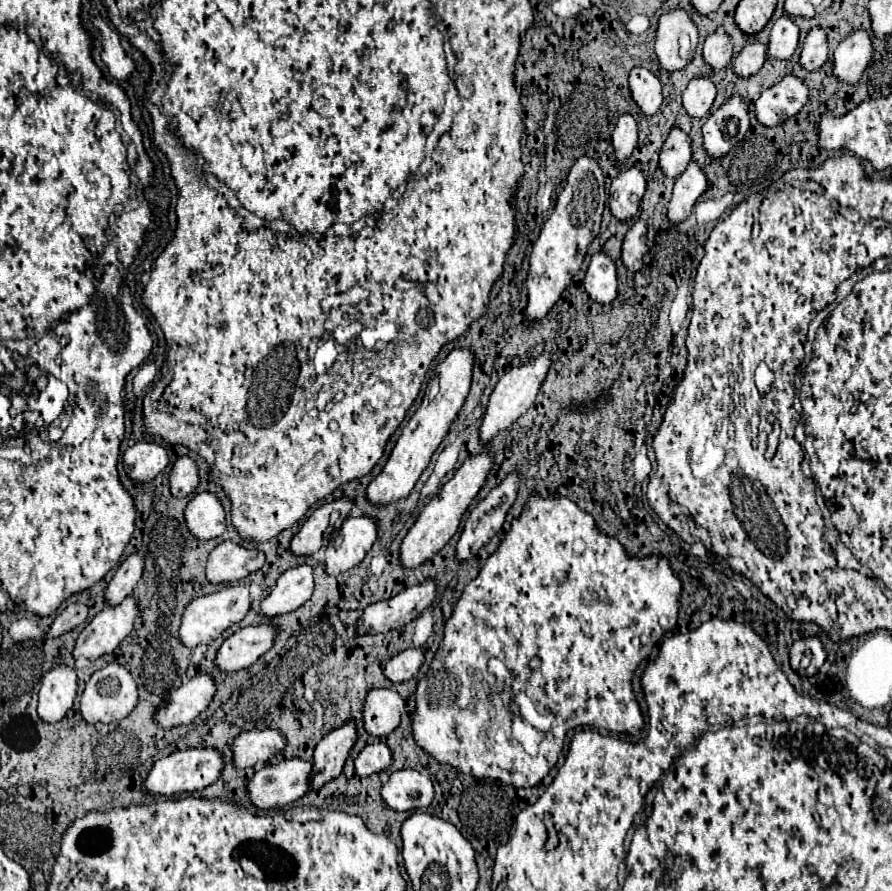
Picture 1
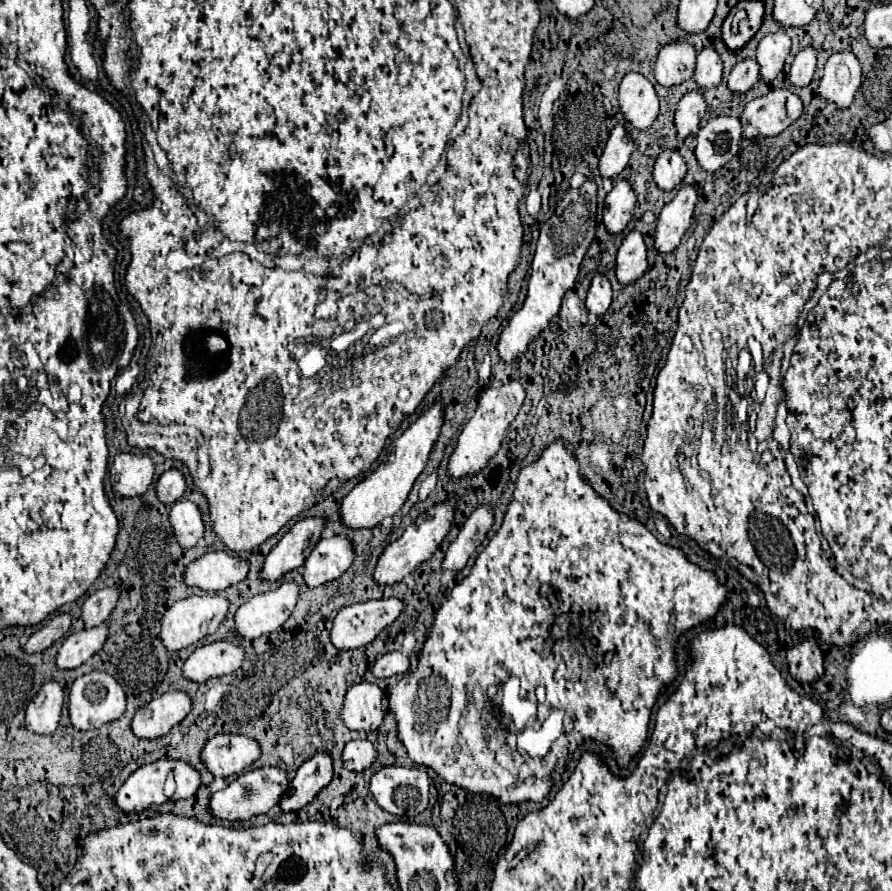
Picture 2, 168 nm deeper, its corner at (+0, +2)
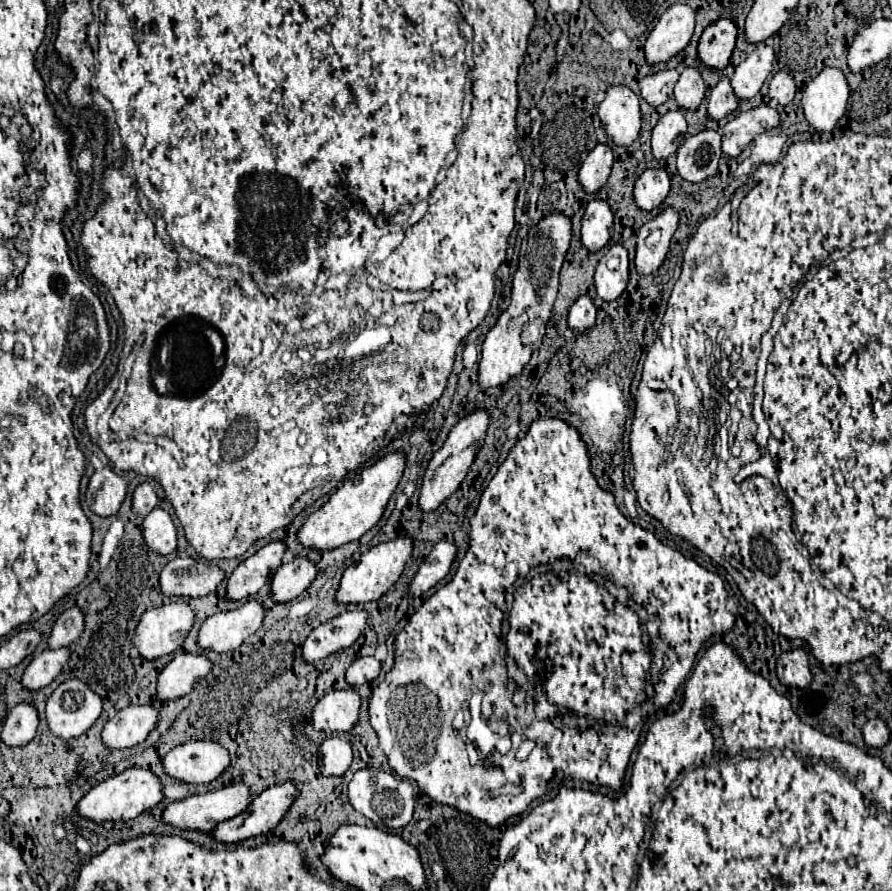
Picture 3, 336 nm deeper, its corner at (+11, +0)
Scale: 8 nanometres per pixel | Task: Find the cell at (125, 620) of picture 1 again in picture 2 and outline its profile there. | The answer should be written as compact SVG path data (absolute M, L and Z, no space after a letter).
M106 622L92 630L78 630L70 634L56 654L56 666L60 670L72 670L92 658L104 644L108 636Z

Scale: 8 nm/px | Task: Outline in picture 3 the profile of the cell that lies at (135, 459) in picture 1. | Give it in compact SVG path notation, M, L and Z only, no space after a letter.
M103 466L91 476L85 496L91 512L99 516L113 516L119 512L127 496L127 482L111 466Z

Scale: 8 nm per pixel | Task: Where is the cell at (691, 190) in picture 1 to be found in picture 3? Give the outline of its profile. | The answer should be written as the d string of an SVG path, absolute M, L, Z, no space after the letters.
M667 208L641 226L635 254L635 268L639 274L651 274L661 266L669 252L669 242L677 230L677 224L677 208Z

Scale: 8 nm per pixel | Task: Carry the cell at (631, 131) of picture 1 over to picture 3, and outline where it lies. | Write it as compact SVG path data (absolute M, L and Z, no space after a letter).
M597 144L589 152L589 156L585 158L585 162L579 170L579 182L585 188L585 192L595 194L607 182L613 160L615 160L615 154L609 144Z

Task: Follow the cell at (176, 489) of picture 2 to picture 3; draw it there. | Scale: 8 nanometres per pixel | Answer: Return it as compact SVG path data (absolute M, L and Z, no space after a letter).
M149 482L139 484L137 490L133 492L133 508L135 508L135 512L147 516L157 504L159 504L159 498L157 498L153 486Z

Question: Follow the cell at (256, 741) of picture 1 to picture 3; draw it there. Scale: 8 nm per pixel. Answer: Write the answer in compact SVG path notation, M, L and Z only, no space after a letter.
M195 740L175 746L163 758L165 772L187 784L209 784L229 766L229 750L215 740Z

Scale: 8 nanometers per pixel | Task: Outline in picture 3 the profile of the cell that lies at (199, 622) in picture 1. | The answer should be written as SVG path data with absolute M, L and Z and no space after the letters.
M171 602L151 608L137 626L135 644L145 660L157 660L175 652L193 628L195 612L187 602Z

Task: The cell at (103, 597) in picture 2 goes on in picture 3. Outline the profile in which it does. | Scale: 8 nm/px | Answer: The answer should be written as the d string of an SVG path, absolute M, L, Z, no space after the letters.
M69 608L65 610L59 620L53 626L49 646L51 648L61 648L61 646L71 646L83 632L85 626L85 614L81 608Z

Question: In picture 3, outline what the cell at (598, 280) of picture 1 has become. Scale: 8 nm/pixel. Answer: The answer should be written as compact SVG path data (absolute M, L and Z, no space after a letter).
M583 294L571 306L569 316L567 316L567 324L573 330L587 330L595 324L595 316L597 316L597 308L593 304L593 298L589 294Z

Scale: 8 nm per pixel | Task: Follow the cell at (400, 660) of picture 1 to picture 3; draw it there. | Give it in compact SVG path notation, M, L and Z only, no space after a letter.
M367 656L367 658L359 658L355 660L349 668L347 668L347 682L351 686L361 686L361 684L367 684L367 682L373 682L381 672L381 662L373 656Z

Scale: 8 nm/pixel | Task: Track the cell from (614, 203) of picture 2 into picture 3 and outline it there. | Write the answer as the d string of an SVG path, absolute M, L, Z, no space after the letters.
M593 198L583 214L581 220L581 242L585 248L591 252L601 250L607 246L611 238L611 228L613 228L613 212L607 200L597 200Z

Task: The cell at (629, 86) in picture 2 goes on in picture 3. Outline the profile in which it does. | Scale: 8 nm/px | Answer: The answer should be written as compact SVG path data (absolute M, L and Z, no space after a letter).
M611 86L599 104L597 116L605 132L619 146L629 146L641 132L641 108L637 94L627 86Z

